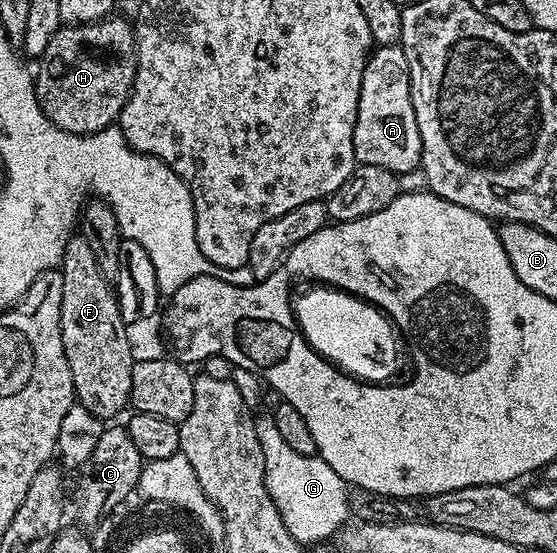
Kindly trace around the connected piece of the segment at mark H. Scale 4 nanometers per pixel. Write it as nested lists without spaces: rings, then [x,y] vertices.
[[[117,17],[62,25],[36,63],[37,99],[45,115],[61,130],[94,134],[120,119],[137,71],[137,35],[132,21]]]

